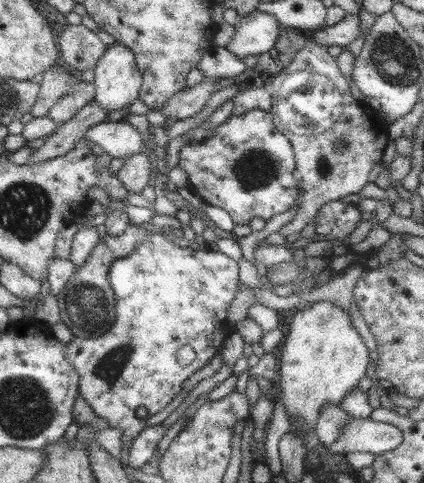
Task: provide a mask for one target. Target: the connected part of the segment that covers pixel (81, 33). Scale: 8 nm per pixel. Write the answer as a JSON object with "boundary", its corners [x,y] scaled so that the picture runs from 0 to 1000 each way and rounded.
{"boundary":[[[193,52],[158,54],[139,72],[142,120],[177,147],[219,143],[252,93]]]}

